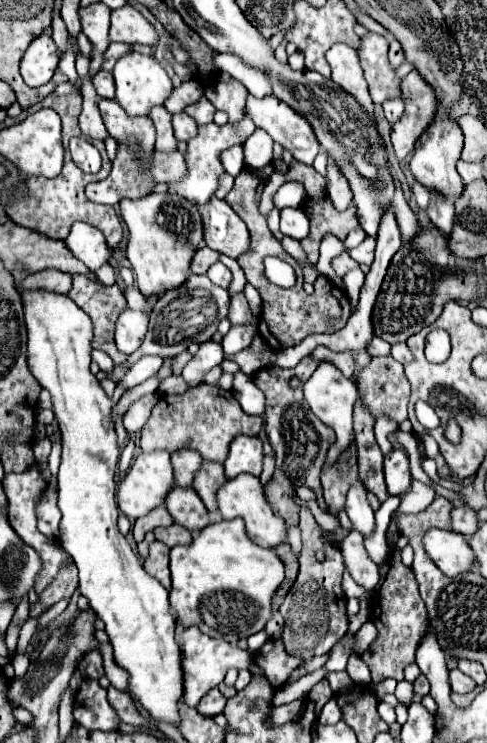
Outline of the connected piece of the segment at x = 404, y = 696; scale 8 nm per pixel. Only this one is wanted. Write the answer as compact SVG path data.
M407 680L399 682L399 684L397 684L397 690L395 690L395 696L397 696L399 702L403 702L405 706L409 706L409 704L413 702L413 696L415 696L415 692L413 692L413 684L409 684Z

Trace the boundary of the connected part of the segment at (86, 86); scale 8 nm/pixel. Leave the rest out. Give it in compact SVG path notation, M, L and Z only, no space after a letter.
M83 54L77 56L77 74L81 76L83 84L81 84L81 96L83 96L83 110L81 110L81 116L79 116L79 128L85 136L93 138L93 140L101 140L105 142L109 138L109 132L105 130L105 124L103 124L103 118L97 110L97 92L95 92L95 86L91 82L91 76L89 76L89 58L85 58Z

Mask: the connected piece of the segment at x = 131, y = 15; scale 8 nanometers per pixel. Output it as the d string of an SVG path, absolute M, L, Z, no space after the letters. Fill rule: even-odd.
M129 4L123 8L117 8L111 12L111 30L109 30L111 42L139 42L153 46L157 42L155 28Z

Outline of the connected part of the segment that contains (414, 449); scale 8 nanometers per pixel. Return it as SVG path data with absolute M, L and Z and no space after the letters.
M397 430L395 434L395 440L403 446L403 450L407 452L407 456L409 456L409 460L411 460L411 474L413 474L413 478L415 480L419 480L419 482L423 482L423 484L433 484L431 482L431 478L423 472L423 468L421 468L421 460L423 460L423 444L421 444L421 440L419 440L419 436L415 434L415 432L403 432L403 430Z

